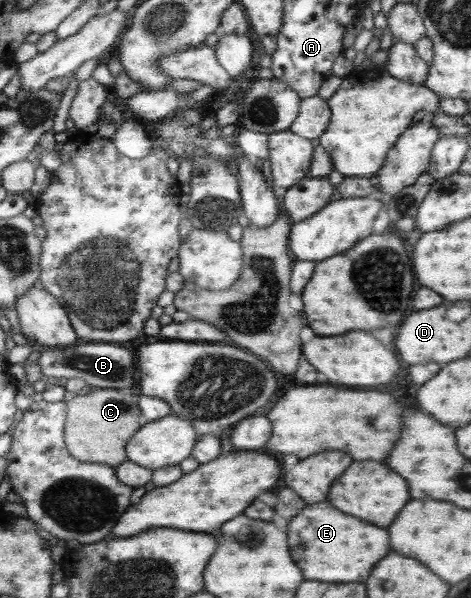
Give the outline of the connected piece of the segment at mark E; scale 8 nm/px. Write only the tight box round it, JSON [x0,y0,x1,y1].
[285,502,389,582]

